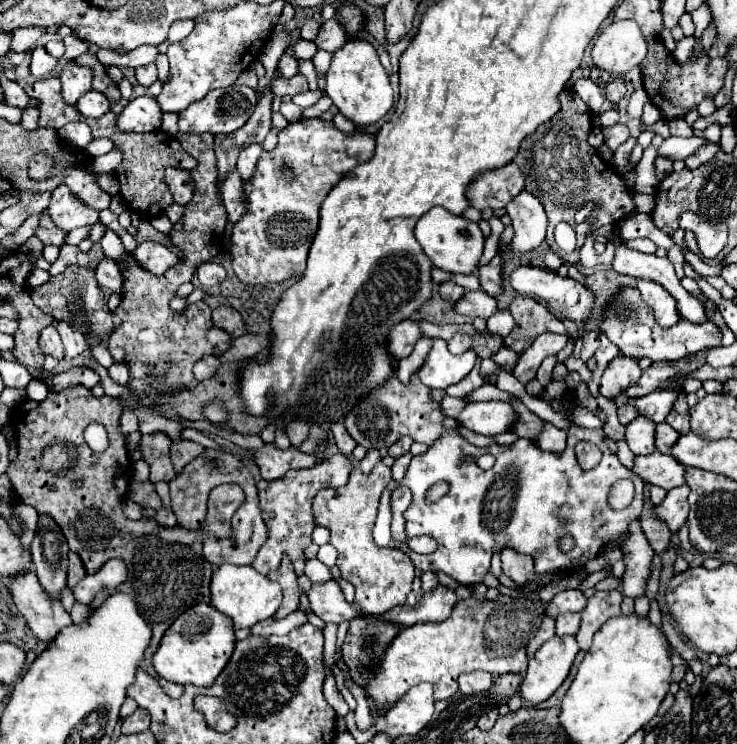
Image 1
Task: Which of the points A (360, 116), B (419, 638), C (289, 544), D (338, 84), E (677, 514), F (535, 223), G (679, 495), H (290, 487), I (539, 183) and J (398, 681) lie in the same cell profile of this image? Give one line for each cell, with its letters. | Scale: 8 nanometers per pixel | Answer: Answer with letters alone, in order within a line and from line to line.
A D
B J
C H
E G
F
I

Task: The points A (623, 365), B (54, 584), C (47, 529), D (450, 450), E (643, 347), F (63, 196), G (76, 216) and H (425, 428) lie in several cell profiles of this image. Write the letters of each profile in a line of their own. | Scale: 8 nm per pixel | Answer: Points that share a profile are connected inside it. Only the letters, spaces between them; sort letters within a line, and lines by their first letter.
A
B C
D
E
F G
H

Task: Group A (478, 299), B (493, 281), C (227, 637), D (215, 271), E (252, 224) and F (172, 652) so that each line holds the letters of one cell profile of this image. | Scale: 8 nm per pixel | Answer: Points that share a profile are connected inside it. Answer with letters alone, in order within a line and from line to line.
A
B
C F
D
E

